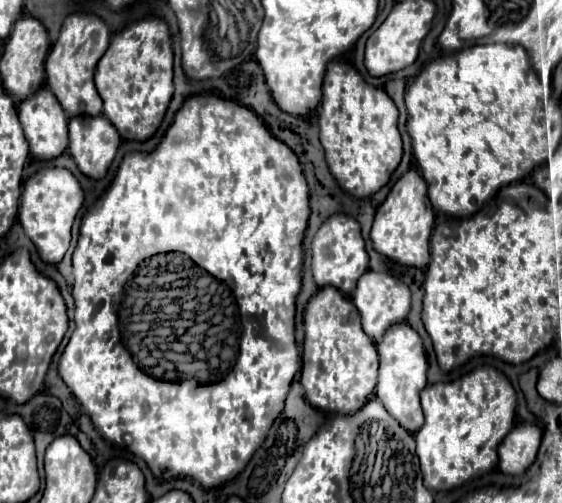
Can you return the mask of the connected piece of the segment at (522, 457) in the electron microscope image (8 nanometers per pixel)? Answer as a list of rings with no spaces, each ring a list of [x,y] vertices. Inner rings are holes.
[[[517,424],[499,446],[499,468],[505,474],[521,476],[533,462],[541,442],[537,424]]]

